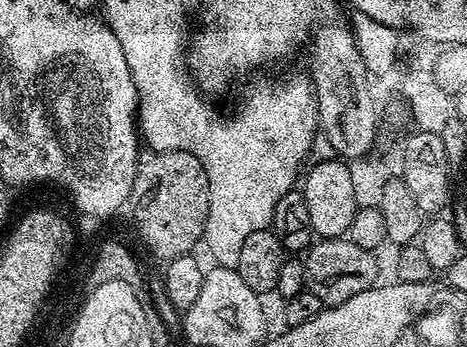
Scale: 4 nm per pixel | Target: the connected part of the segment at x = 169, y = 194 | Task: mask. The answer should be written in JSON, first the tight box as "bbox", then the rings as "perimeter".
{"bbox":[129,150,209,262],"perimeter":[[[183,150],[159,152],[150,157],[137,169],[129,204],[137,232],[150,254],[168,262],[190,255],[193,247],[202,243],[209,209],[207,170],[203,170],[203,162],[195,154]]]}

